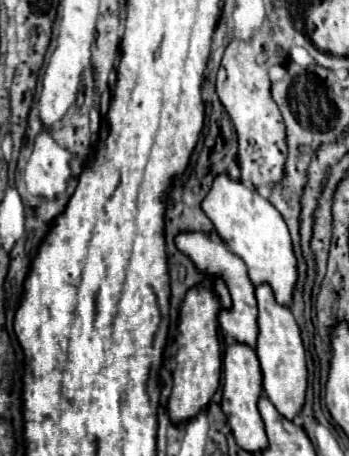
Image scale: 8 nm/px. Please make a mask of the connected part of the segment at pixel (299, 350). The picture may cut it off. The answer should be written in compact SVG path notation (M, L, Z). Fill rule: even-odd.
M257 285L255 297L259 305L259 335L257 335L257 347L255 353L261 363L263 373L263 391L271 399L271 403L277 407L281 415L287 419L293 419L303 403L305 403L305 391L307 391L307 367L305 367L305 349L301 341L299 327L289 311L289 307L279 305L271 293L269 285Z

